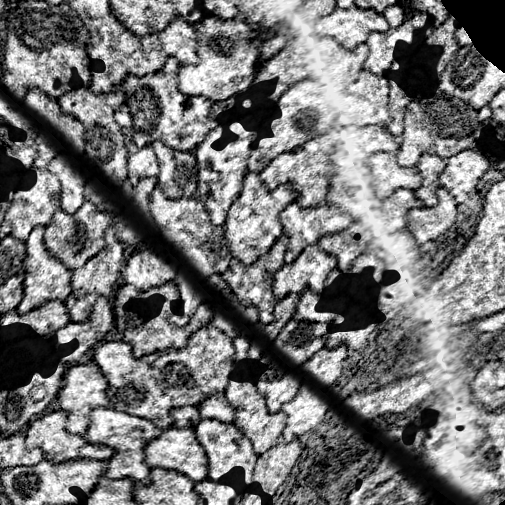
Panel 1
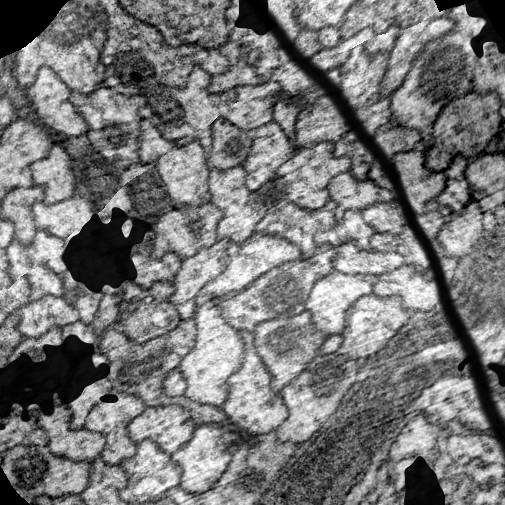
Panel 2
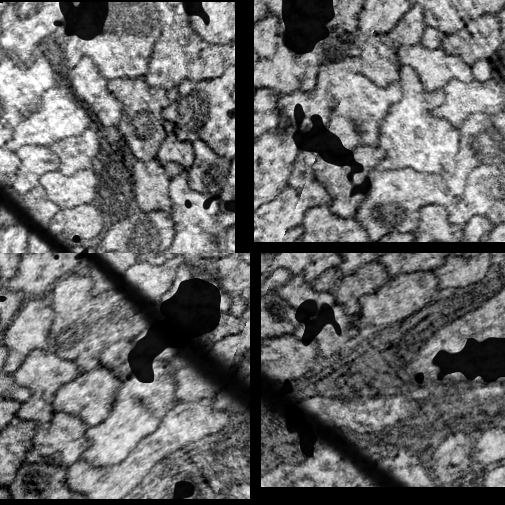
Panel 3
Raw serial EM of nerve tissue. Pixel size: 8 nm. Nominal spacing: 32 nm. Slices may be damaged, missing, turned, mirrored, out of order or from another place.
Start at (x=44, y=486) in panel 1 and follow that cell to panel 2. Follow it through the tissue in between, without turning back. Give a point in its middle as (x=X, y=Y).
(x=29, y=473)

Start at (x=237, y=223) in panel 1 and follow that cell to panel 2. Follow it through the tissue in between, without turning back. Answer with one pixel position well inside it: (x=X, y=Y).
(x=302, y=180)

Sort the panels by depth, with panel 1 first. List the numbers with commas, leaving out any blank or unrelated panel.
1, 3, 2

